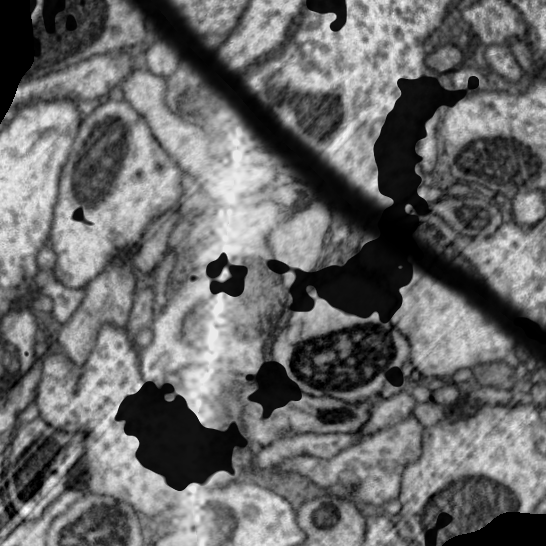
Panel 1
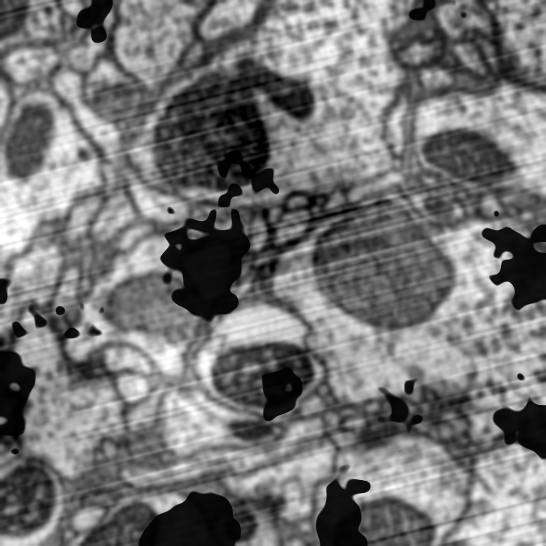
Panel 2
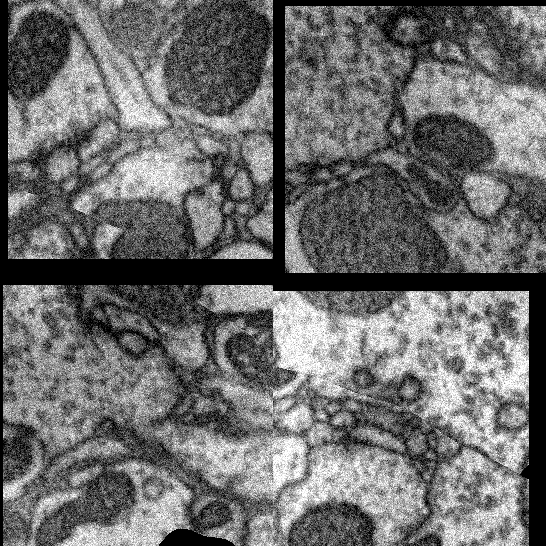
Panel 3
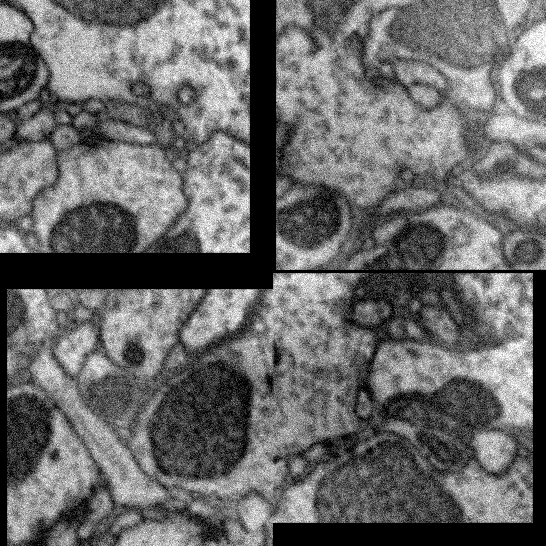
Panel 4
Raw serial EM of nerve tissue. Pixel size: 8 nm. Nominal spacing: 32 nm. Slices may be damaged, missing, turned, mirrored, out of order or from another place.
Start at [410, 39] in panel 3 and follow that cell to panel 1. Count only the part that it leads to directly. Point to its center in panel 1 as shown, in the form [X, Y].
[450, 58]

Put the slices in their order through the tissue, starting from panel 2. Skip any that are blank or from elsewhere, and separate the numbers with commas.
2, 1, 4, 3

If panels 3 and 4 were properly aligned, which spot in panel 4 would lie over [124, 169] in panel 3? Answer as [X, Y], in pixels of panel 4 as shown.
[123, 541]

